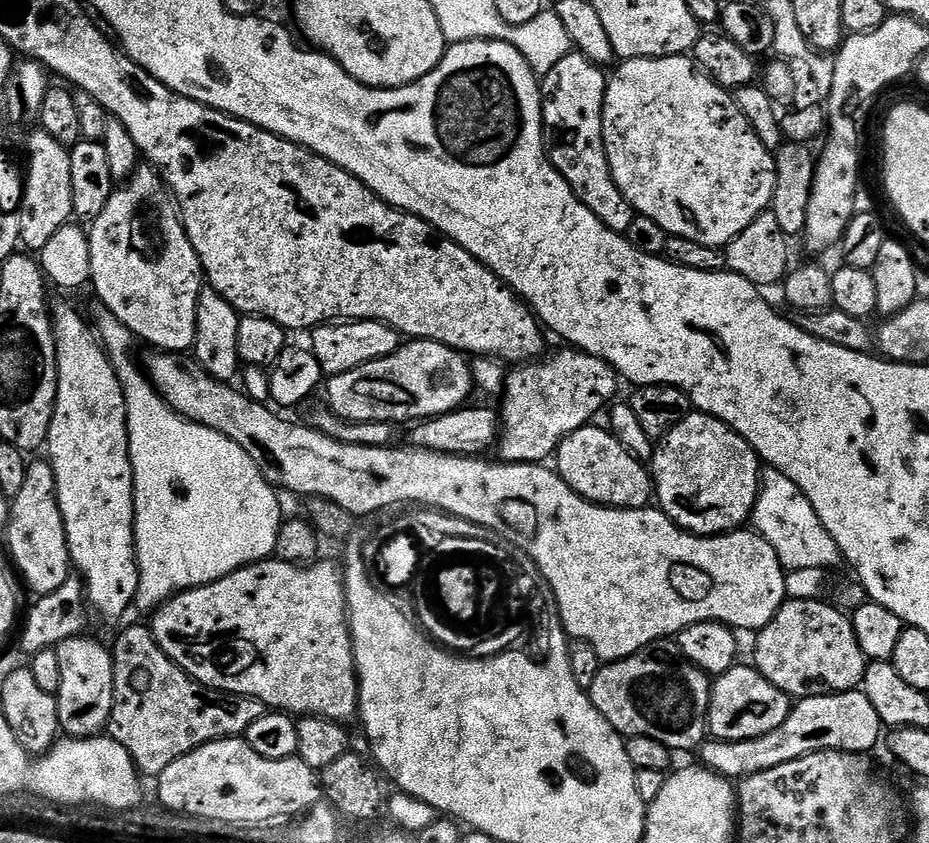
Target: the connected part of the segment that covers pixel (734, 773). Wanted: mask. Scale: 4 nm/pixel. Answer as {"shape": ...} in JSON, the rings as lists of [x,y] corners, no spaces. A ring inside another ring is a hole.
{"shape":[[[863,690],[851,692],[827,692],[824,696],[801,696],[793,703],[790,714],[778,730],[749,740],[709,739],[698,749],[699,763],[720,776],[743,778],[762,770],[782,766],[782,762],[794,762],[815,752],[871,753],[876,743],[881,743],[882,725],[878,710]]]}

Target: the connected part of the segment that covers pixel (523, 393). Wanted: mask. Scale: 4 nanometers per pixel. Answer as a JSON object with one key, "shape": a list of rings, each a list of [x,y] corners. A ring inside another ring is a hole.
{"shape":[[[568,346],[561,349],[561,352],[549,351],[535,362],[521,363],[505,375],[504,405],[498,408],[502,421],[498,449],[503,463],[544,464],[551,461],[565,438],[579,428],[589,427],[595,421],[592,419],[613,403],[612,395],[618,383],[616,371],[589,352]]]}

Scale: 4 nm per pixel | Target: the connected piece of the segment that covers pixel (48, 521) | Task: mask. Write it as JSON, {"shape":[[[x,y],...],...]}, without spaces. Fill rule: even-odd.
{"shape":[[[29,463],[26,483],[17,496],[11,497],[6,525],[12,560],[16,563],[17,570],[24,575],[25,582],[40,596],[58,590],[58,586],[62,586],[62,582],[66,582],[70,574],[68,543],[64,519],[60,513],[60,503],[56,497],[54,470],[51,463],[43,463]]]}

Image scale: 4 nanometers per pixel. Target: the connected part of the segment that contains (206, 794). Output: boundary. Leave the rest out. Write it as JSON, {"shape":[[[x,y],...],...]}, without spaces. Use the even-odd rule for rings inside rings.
{"shape":[[[247,739],[211,740],[190,754],[170,762],[158,778],[160,784],[159,803],[175,813],[184,813],[198,818],[218,819],[221,822],[268,826],[271,820],[280,820],[283,816],[296,816],[299,812],[315,809],[322,800],[322,780],[317,769],[306,766],[299,755],[285,760],[262,758],[262,754],[248,745]]]}

